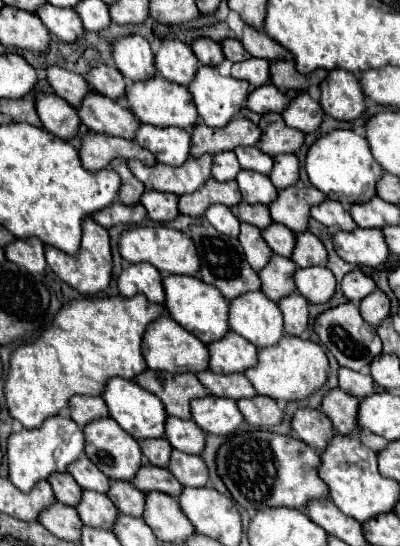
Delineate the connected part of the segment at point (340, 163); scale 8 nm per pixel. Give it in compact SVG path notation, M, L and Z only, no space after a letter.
M333 130L321 136L309 148L305 170L315 188L319 188L327 198L339 200L345 208L351 208L353 204L369 202L369 198L377 194L379 176L383 176L383 168L371 156L371 148L367 140L351 130Z

